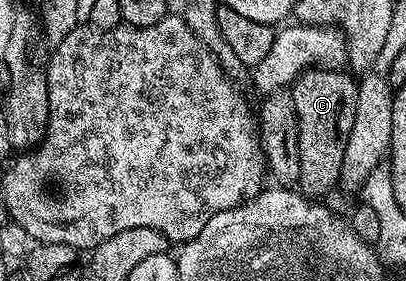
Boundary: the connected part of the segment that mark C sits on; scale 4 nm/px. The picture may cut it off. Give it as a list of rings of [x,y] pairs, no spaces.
[[[315,68],[302,73],[293,82],[291,92],[295,103],[295,115],[299,123],[297,185],[304,197],[325,199],[333,188],[338,188],[341,179],[347,139],[351,139],[351,127],[355,124],[357,81],[341,69]]]

